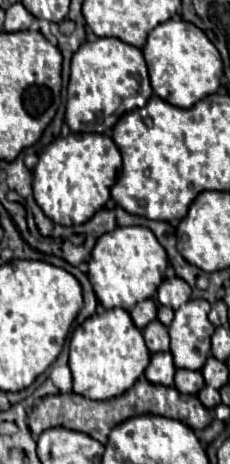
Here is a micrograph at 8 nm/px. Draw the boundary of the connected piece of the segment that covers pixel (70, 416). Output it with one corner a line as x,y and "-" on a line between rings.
140,377
134,383
134,387
130,387
126,393
112,397
112,399
104,399
104,401
92,401
78,393
46,395
38,401
38,405
32,407
32,411
28,415
28,427
30,427
34,439
38,439
38,435
50,427
66,427
66,429
82,431
82,433
94,437
96,441
106,443
108,433
114,425
118,425
130,417
142,415
142,413
154,413
154,415
178,419
184,425
192,427
194,431
204,429
212,421
208,409
200,403
200,399
196,395
180,395
180,391
176,391
176,387
156,387
154,383
148,383
146,377

